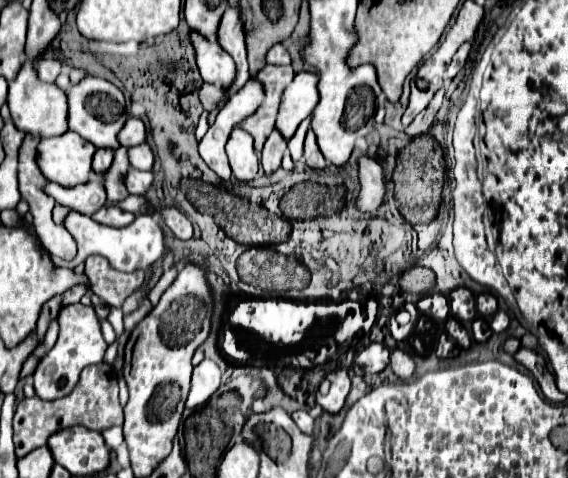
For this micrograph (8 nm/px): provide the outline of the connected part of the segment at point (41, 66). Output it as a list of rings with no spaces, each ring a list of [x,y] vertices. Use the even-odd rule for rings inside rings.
[[[43,58],[37,62],[37,74],[43,82],[55,82],[55,78],[59,76],[61,72],[61,62],[55,60],[55,58]]]

